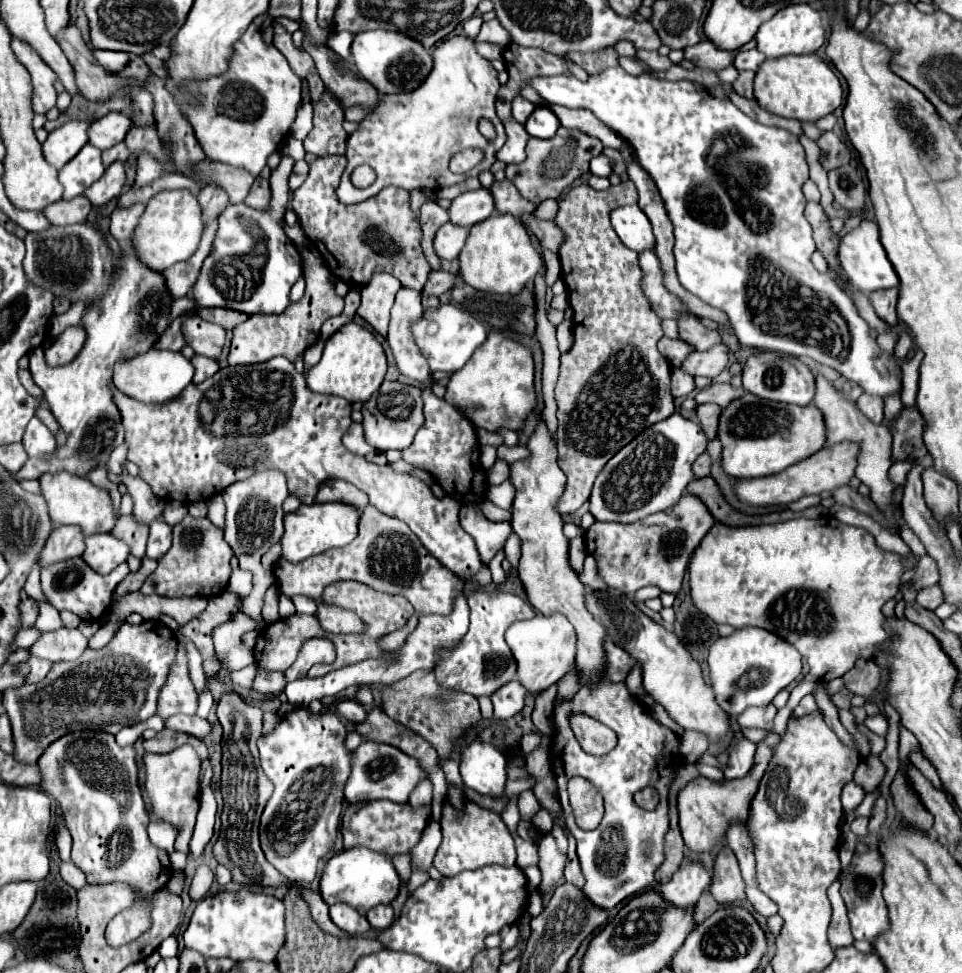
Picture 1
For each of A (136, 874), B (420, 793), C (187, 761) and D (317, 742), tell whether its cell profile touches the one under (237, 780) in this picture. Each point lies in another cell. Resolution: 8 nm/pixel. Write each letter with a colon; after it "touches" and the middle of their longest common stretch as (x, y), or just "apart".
A: apart
B: apart
C: apart
D: touches (262, 812)

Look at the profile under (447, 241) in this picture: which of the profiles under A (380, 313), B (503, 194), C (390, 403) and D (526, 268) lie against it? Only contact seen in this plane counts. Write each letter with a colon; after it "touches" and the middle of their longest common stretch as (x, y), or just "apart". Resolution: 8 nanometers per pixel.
A: apart
B: apart
C: apart
D: touches (464, 244)

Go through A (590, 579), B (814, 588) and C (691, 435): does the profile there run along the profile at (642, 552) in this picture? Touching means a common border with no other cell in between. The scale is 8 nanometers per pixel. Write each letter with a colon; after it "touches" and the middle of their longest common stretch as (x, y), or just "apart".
A: touches (599, 571)
B: touches (699, 545)
C: touches (643, 517)

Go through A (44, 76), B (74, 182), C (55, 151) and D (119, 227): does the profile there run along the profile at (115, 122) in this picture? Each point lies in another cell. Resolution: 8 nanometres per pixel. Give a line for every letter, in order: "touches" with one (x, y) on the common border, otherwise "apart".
A: apart
B: touches (95, 147)
C: touches (88, 132)
D: apart

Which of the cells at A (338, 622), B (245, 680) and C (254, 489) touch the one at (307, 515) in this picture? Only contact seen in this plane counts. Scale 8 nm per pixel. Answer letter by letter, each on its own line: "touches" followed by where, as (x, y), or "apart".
A: touches (330, 548)
B: apart
C: touches (283, 527)

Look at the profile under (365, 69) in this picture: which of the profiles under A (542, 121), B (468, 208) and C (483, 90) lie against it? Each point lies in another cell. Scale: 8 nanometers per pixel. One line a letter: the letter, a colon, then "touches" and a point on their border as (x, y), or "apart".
A: apart
B: apart
C: touches (420, 84)

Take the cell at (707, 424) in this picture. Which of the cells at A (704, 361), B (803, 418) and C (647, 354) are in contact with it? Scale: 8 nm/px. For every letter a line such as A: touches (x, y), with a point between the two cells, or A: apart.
A: apart
B: touches (718, 422)
C: apart

